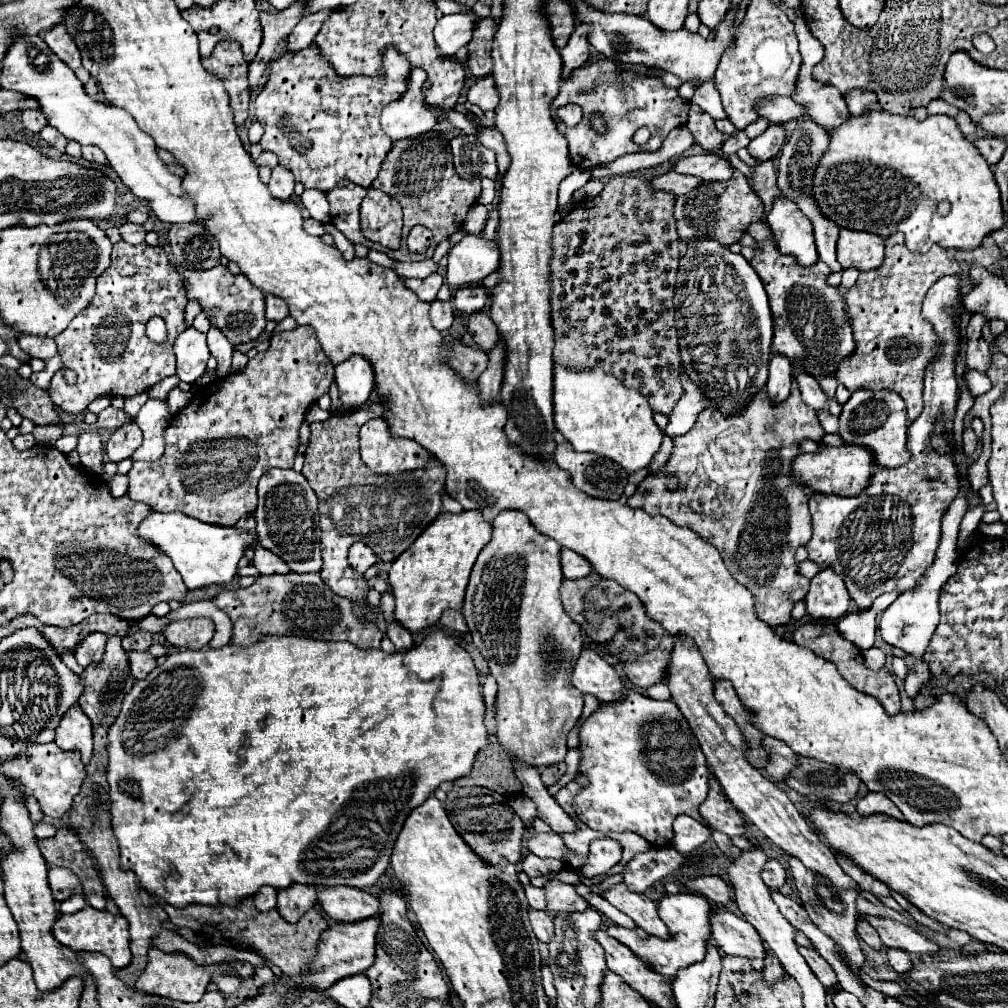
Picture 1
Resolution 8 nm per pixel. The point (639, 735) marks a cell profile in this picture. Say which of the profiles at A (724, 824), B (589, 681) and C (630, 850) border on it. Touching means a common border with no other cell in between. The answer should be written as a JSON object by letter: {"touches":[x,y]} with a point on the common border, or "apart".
{"A":{"touches":[699,810]},"B":{"touches":[618,700]},"C":{"touches":[636,833]}}

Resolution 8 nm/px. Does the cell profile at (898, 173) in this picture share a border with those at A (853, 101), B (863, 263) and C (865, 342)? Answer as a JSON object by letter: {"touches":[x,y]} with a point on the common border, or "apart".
{"A":{"touches":[864,112]},"B":{"touches":[863,231]},"C":{"touches":[914,250]}}

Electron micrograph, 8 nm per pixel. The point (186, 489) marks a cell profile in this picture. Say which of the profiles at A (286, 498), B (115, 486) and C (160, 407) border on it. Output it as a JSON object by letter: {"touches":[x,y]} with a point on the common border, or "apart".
{"A":{"touches":[259,481]},"B":{"touches":[128,484]},"C":{"touches":[164,446]}}

